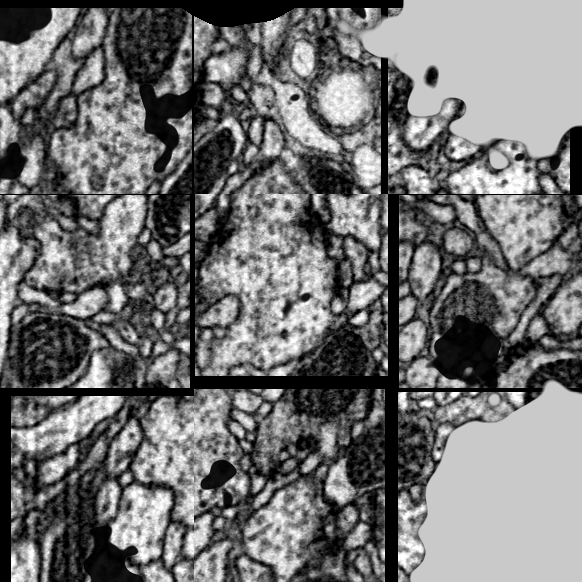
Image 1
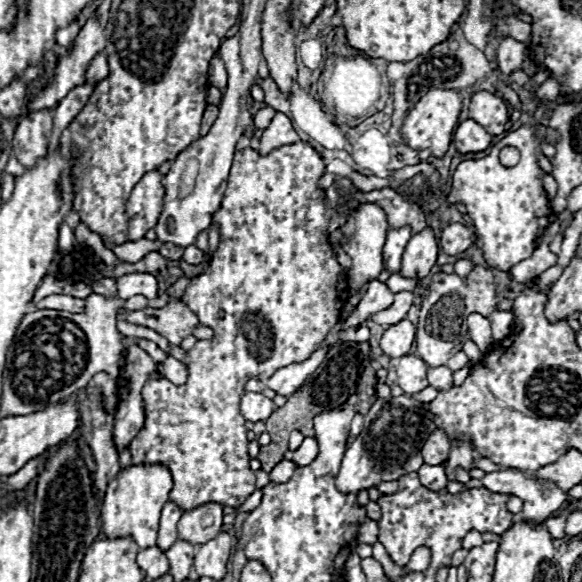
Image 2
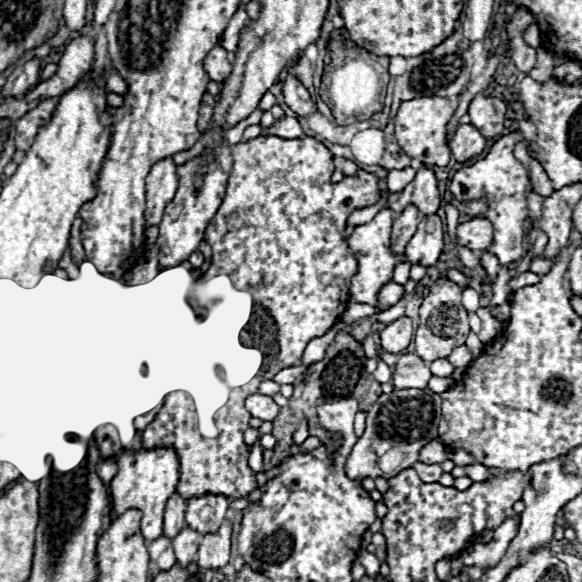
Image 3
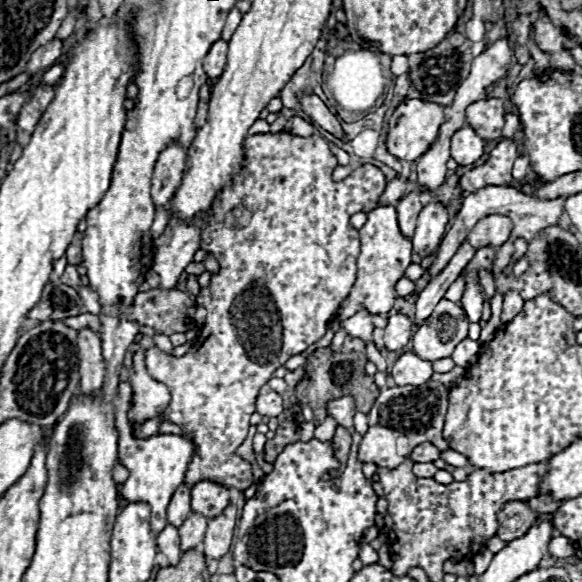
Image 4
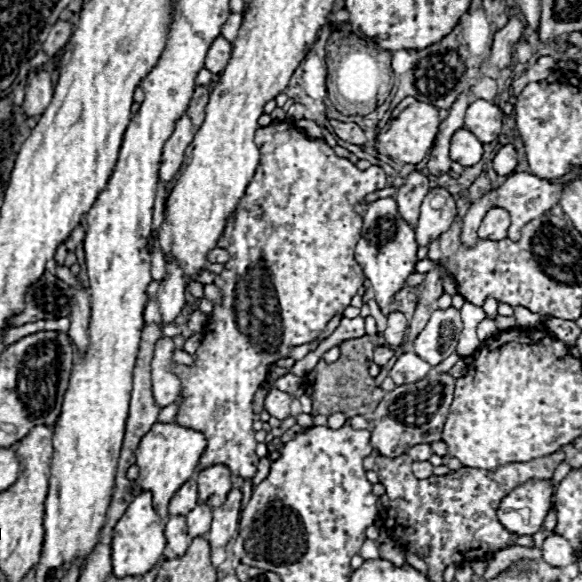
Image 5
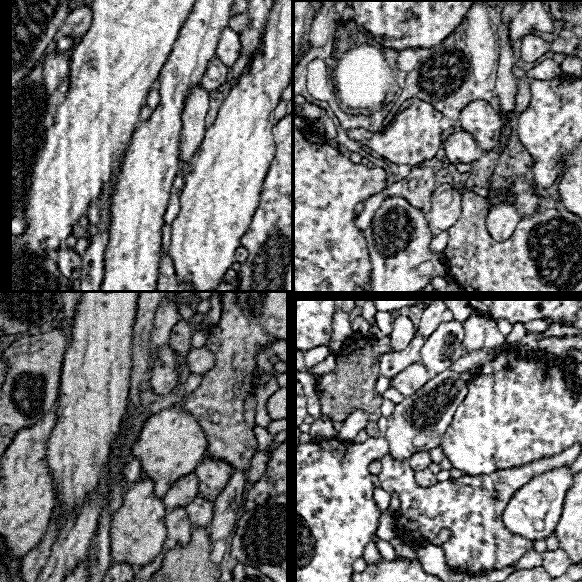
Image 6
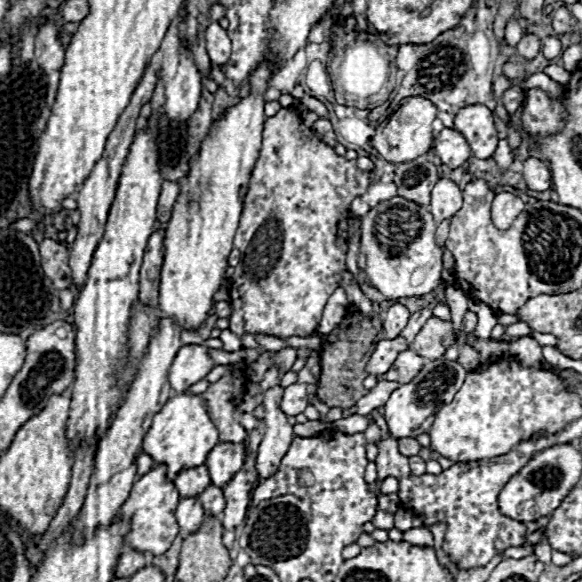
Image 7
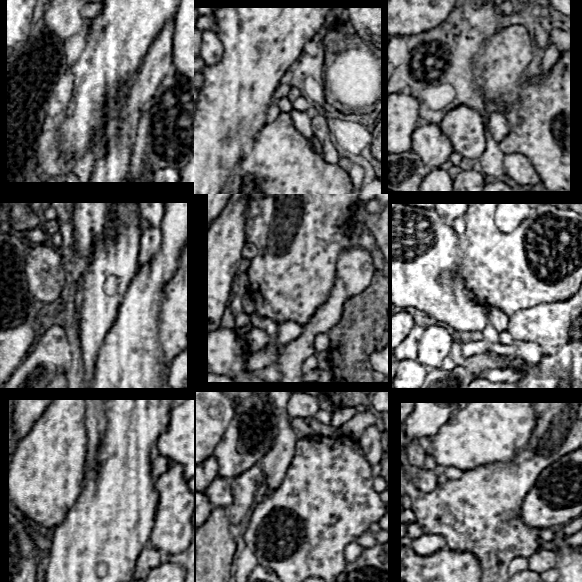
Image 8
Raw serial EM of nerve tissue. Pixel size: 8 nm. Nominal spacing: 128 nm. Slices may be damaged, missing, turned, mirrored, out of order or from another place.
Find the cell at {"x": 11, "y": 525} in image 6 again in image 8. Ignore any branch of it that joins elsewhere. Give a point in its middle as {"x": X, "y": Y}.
{"x": 46, "y": 477}

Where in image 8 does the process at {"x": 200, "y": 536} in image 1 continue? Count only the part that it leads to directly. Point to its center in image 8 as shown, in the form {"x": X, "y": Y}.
{"x": 253, "y": 430}

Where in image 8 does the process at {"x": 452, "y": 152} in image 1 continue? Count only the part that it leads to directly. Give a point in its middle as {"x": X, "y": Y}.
{"x": 429, "y": 143}

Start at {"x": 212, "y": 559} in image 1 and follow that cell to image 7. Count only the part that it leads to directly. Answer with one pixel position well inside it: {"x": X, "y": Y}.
{"x": 237, "y": 492}

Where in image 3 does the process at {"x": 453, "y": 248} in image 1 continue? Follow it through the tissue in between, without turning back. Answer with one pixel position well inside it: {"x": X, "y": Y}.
{"x": 477, "y": 234}

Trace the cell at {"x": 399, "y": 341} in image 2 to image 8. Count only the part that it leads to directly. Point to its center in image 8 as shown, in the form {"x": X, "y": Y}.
{"x": 398, "y": 327}

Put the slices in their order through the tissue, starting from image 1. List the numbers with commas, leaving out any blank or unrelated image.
1, 2, 3, 4, 5, 6, 7, 8

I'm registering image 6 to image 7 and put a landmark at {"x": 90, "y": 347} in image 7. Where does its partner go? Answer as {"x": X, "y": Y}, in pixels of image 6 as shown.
{"x": 84, "y": 348}

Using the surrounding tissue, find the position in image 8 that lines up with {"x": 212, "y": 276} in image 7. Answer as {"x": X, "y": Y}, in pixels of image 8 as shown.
{"x": 226, "y": 269}

